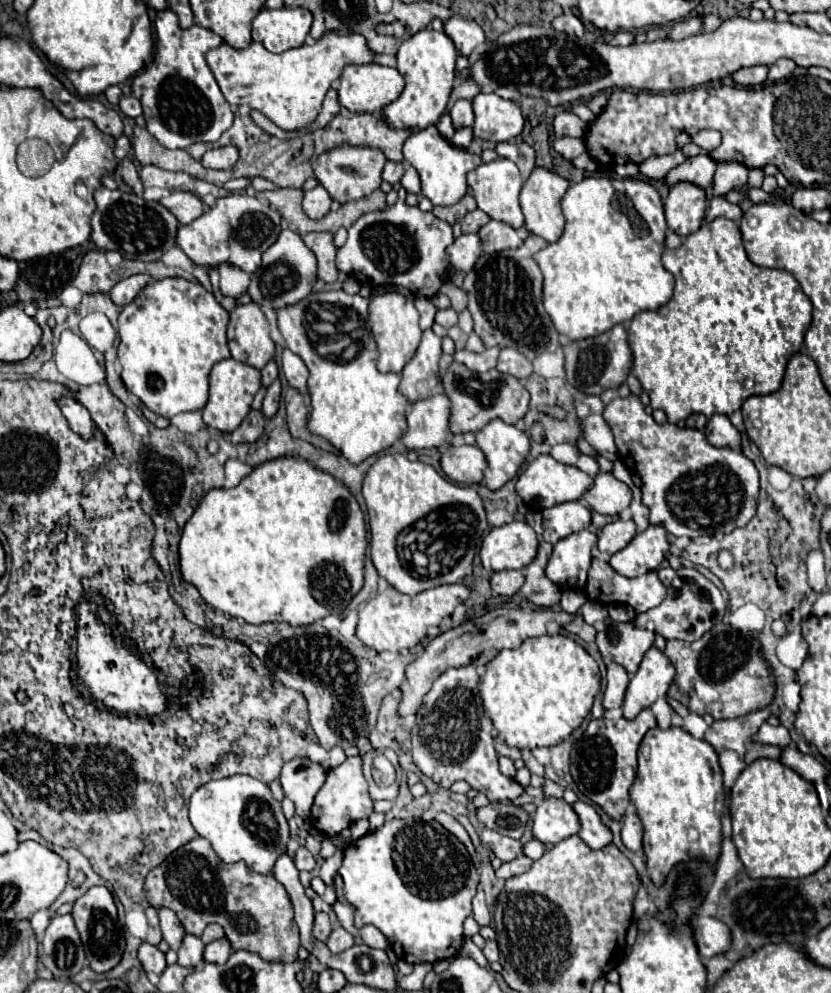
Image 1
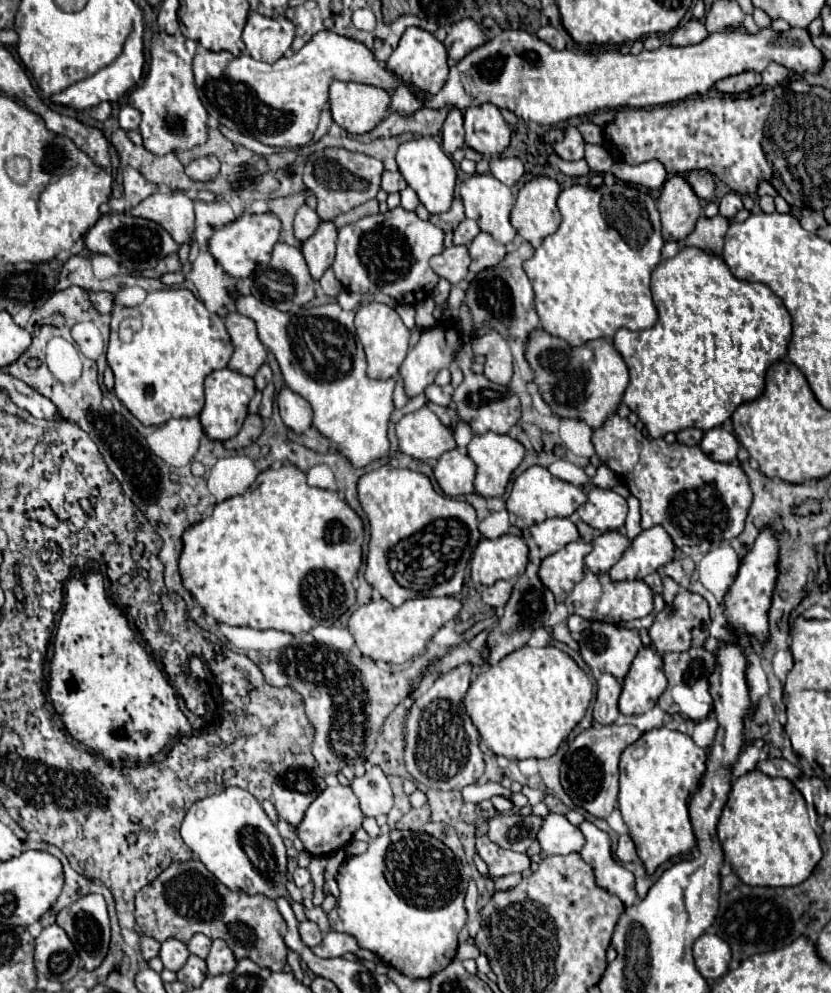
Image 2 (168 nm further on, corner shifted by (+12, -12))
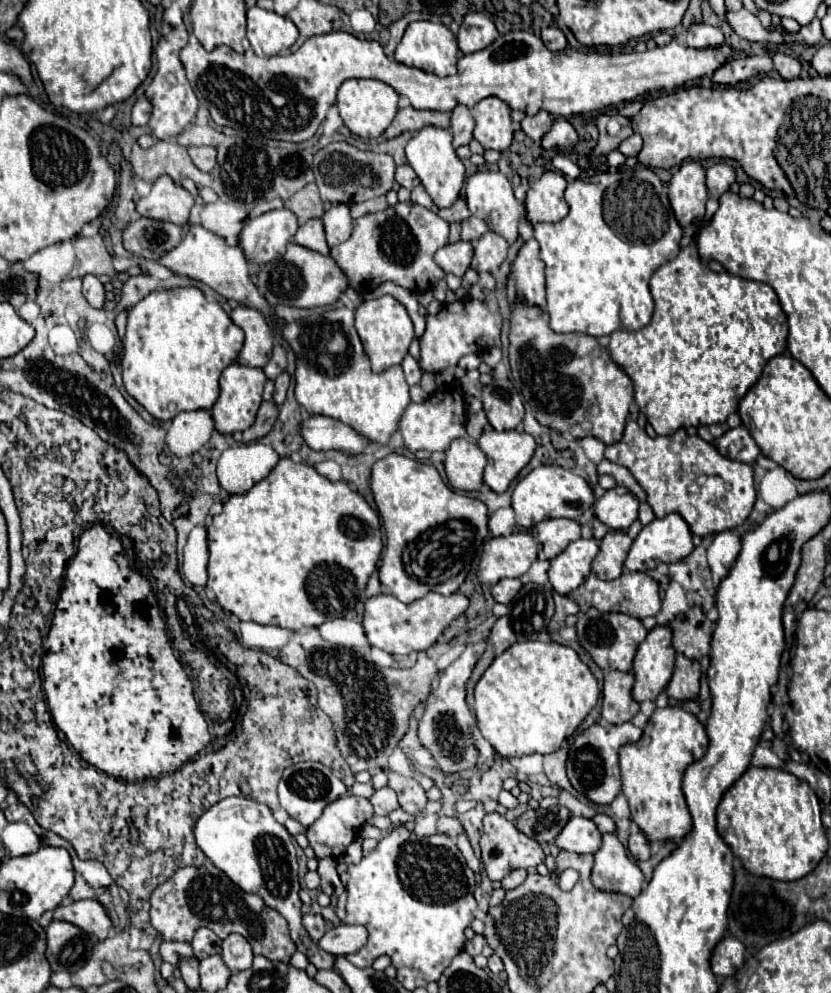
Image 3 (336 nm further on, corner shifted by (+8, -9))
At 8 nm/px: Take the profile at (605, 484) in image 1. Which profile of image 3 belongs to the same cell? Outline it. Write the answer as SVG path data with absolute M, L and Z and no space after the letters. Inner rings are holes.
M615 486L595 502L595 516L613 530L627 530L637 520L639 500L627 488Z

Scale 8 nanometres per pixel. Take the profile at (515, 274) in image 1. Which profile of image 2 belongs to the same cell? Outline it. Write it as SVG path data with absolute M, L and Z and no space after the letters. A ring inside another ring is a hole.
M523 241L517 249L509 251L499 265L481 271L467 285L465 303L469 305L471 315L475 319L475 329L479 329L479 325L483 325L483 321L487 321L487 325L491 325L493 329L499 329L499 333L503 333L503 337L513 335L525 343L529 333L539 327L539 317L533 307L533 285L523 271L523 261L531 259L533 253L535 253L533 245L529 241Z

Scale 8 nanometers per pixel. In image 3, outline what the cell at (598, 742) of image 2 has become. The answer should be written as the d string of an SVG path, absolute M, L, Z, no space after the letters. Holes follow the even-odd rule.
M597 722L583 730L571 750L569 750L569 758L567 758L567 776L569 782L573 784L573 788L587 796L591 802L595 804L611 804L615 800L615 796L621 792L621 778L619 778L619 750L625 744L637 742L641 738L641 728L637 728L631 722L623 722L623 724L609 724Z

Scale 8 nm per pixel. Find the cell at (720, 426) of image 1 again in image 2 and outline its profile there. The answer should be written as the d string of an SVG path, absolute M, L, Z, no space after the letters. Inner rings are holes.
M721 427L709 429L703 435L703 441L699 445L703 449L703 453L707 453L713 461L723 461L723 463L731 463L737 459L739 453L739 441L733 433L727 433Z

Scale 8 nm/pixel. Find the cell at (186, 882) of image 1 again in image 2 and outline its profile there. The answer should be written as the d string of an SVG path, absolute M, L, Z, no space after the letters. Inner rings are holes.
M189 859L189 861L179 861L167 867L151 885L145 885L135 899L135 919L143 935L149 935L157 941L165 941L169 937L179 939L183 943L189 943L189 939L195 933L203 933L209 939L223 939L227 945L231 945L233 953L237 959L251 959L259 967L267 967L271 971L283 971L287 963L287 945L283 943L283 935L287 931L287 925L277 909L277 903L263 897L263 895L251 895L247 897L245 893L235 893L227 889L199 859Z

